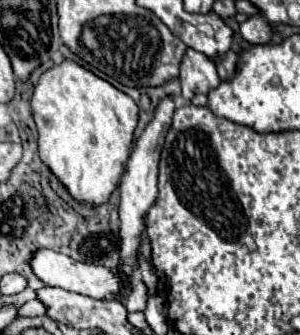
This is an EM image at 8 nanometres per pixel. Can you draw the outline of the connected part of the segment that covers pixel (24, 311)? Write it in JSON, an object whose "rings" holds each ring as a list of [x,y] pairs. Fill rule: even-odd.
{"rings":[[[30,300],[18,308],[18,316],[22,316],[22,318],[24,316],[34,318],[34,316],[44,316],[44,314],[46,314],[46,310],[42,310],[42,302],[38,302],[38,300]]]}

